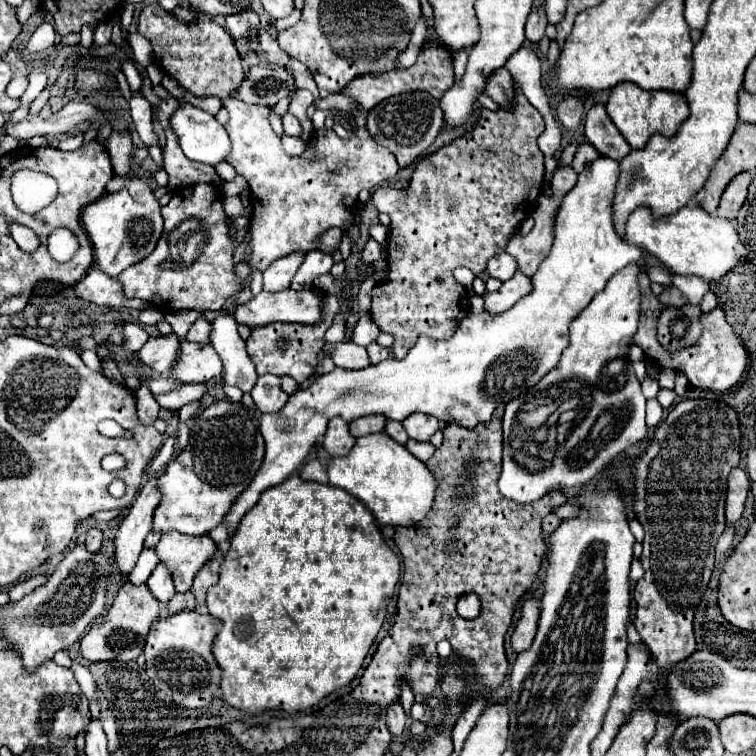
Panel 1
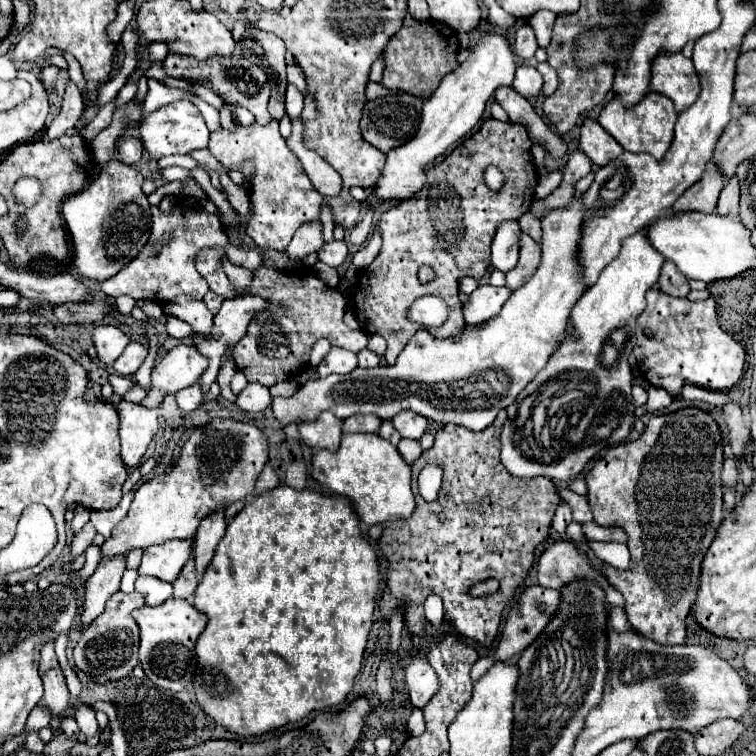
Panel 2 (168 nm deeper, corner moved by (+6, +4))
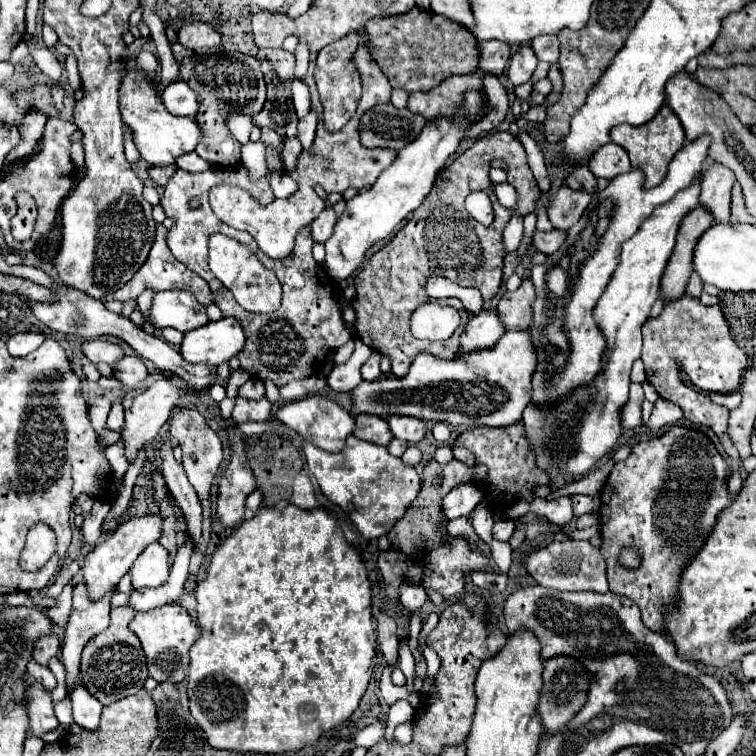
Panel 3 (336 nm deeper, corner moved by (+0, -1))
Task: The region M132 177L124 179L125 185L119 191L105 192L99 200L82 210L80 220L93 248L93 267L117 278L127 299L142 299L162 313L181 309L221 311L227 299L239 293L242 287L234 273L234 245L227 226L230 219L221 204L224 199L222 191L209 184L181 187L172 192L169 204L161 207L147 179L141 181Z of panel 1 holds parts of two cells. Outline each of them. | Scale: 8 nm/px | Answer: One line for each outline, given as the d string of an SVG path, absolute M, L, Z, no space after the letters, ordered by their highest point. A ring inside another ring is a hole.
M132 177L124 179L125 185L119 191L105 192L99 200L85 206L80 215L82 227L93 248L93 267L112 278L148 257L157 246L164 226L160 212L162 207L153 195L147 179L141 181Z
M198 184L176 189L172 196L160 211L164 226L154 251L116 278L127 299L142 299L162 313L181 309L221 311L227 299L242 287L234 273L234 245L227 226L230 219L221 204L224 195L218 186Z

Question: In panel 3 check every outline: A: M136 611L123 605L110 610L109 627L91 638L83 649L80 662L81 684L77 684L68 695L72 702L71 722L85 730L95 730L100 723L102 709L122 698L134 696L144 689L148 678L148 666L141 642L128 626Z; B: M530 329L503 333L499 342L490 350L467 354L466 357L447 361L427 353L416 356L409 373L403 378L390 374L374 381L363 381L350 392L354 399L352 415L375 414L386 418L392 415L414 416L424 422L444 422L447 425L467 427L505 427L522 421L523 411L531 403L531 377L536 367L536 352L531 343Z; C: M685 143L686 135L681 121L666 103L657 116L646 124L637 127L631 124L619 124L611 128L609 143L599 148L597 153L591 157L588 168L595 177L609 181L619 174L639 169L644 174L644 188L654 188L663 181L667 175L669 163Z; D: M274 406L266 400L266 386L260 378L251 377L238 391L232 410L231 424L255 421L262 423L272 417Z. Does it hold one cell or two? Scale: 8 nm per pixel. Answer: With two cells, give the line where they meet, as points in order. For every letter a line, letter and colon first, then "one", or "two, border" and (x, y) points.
A: two, border (81, 683), (92, 695), (104, 706)
B: one
C: two, border (610, 141), (618, 143), (624, 149), (632, 168)
D: two, border (238, 397), (252, 400), (265, 399)

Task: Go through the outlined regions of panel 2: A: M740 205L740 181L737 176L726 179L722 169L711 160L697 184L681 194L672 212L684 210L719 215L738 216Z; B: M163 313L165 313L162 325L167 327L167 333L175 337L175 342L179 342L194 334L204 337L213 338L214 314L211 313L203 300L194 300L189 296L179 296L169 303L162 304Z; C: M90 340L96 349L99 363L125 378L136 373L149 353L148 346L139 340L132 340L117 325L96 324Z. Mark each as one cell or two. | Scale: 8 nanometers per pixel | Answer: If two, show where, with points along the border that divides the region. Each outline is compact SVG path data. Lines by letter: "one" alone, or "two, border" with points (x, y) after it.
A: two, border (726, 179), (718, 194), (714, 211)
B: two, border (165, 316), (172, 315), (185, 320), (191, 326), (194, 333)
C: two, border (132, 340), (112, 363), (111, 369)

